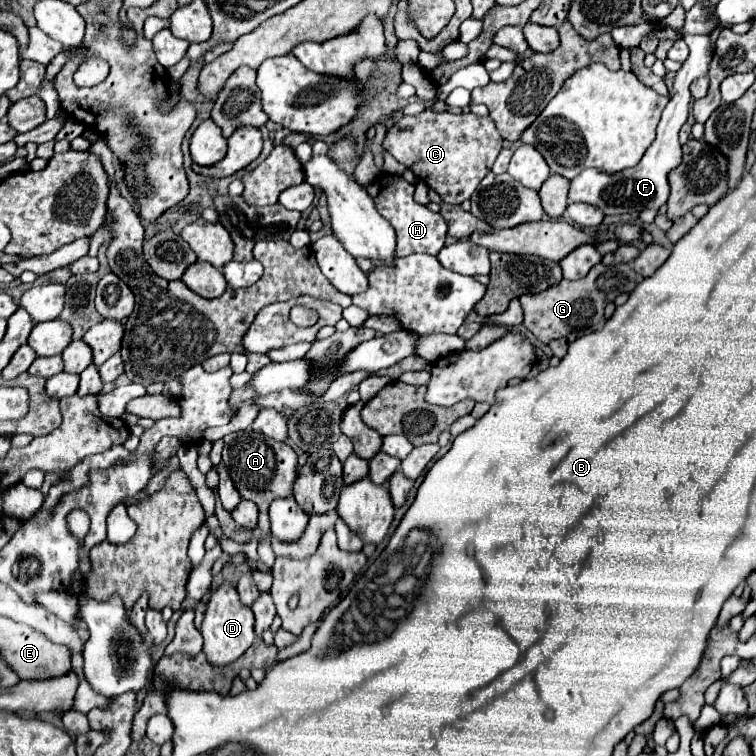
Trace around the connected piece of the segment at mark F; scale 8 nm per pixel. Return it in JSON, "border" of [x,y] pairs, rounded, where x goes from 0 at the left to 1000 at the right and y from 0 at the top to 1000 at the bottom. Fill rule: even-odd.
{"border":[[[905,46],[905,54],[913,65],[910,78],[902,83],[902,89],[894,94],[892,110],[889,110],[889,128],[876,149],[868,187],[857,194],[852,208],[841,221],[817,226],[817,229],[799,229],[791,224],[772,224],[765,234],[754,239],[754,266],[770,266],[778,271],[788,271],[802,284],[823,284],[823,282],[839,282],[852,276],[873,276],[884,263],[884,226],[892,224],[902,213],[902,194],[897,189],[897,173],[910,157],[910,136],[913,136],[913,110],[923,102],[937,99],[937,86],[942,83],[942,54],[937,46]]]}

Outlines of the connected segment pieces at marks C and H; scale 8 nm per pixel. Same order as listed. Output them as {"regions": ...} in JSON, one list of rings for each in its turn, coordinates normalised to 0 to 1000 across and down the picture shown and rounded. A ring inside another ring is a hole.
{"regions":[[[[563,142],[561,149],[550,155],[534,152],[529,160],[524,160],[508,181],[505,189],[526,216],[537,218],[548,231],[561,239],[569,250],[574,250],[587,269],[608,271],[611,266],[622,263],[624,255],[630,253],[632,242],[643,234],[643,229],[651,224],[653,210],[659,208],[664,197],[664,181],[656,173],[656,165],[648,155],[630,155],[627,149],[611,149],[611,152],[598,152],[598,149],[574,149],[569,142]]],[[[505,229],[497,234],[492,245],[484,247],[489,261],[497,269],[497,276],[508,290],[516,292],[516,298],[524,303],[524,340],[537,340],[545,335],[566,335],[566,337],[579,337],[579,332],[587,327],[587,313],[590,313],[590,292],[582,287],[582,282],[566,279],[566,274],[548,269],[548,245],[534,239],[526,231],[513,231]]]]}

